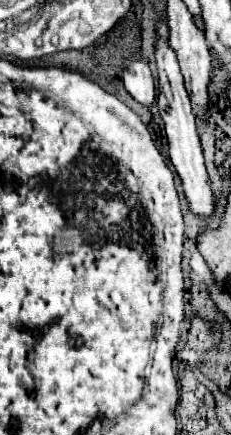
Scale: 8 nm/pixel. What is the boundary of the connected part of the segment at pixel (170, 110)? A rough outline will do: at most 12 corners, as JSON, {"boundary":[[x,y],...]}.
{"boundary":[[158,23],[156,63],[168,155],[192,215],[214,215],[196,117],[168,25]]}

